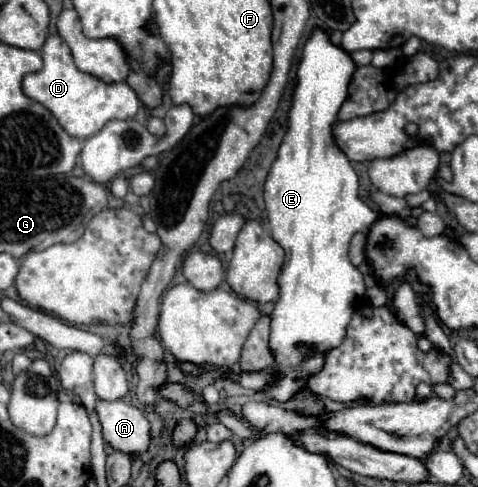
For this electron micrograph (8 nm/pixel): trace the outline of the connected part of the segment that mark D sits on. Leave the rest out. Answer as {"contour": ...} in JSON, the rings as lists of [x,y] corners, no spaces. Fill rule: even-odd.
{"contour":[[[49,35],[41,49],[43,69],[23,77],[23,91],[33,101],[47,107],[59,121],[59,125],[77,139],[87,139],[103,129],[105,123],[113,119],[131,119],[139,109],[139,99],[135,91],[125,83],[105,83],[99,77],[83,73],[75,67],[71,49],[63,43],[59,35]]]}

